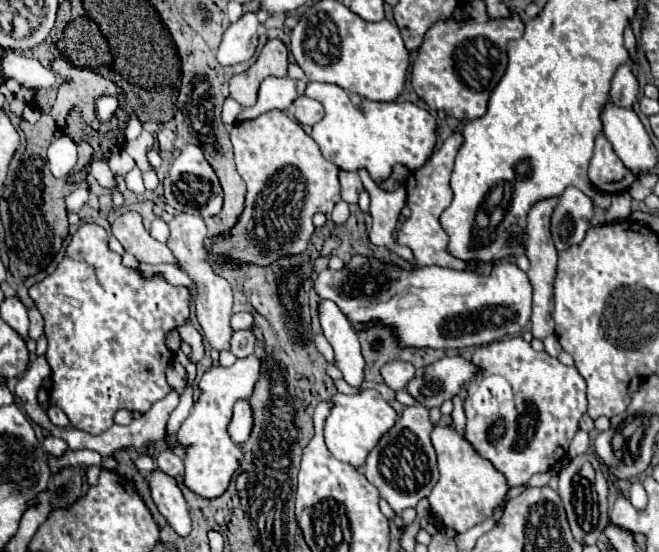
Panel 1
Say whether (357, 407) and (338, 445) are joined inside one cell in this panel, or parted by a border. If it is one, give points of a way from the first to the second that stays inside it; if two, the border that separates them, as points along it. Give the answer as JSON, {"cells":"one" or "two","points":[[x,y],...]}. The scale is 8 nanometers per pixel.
{"cells":"one","points":[[350,424]]}

